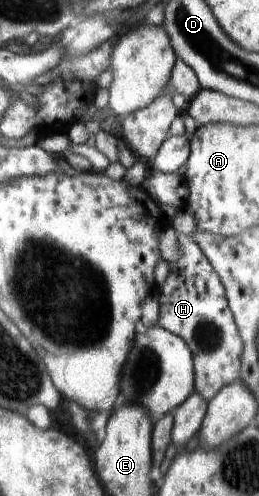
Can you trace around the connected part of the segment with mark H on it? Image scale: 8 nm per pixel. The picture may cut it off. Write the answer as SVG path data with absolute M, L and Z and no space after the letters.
M176 234L176 237L180 243L180 256L177 261L167 263L168 277L159 287L157 300L160 313L156 323L174 335L182 336L189 344L196 376L194 391L210 401L222 387L240 378L242 339L228 307L220 277L208 263L206 254L202 253L194 237L184 234Z

